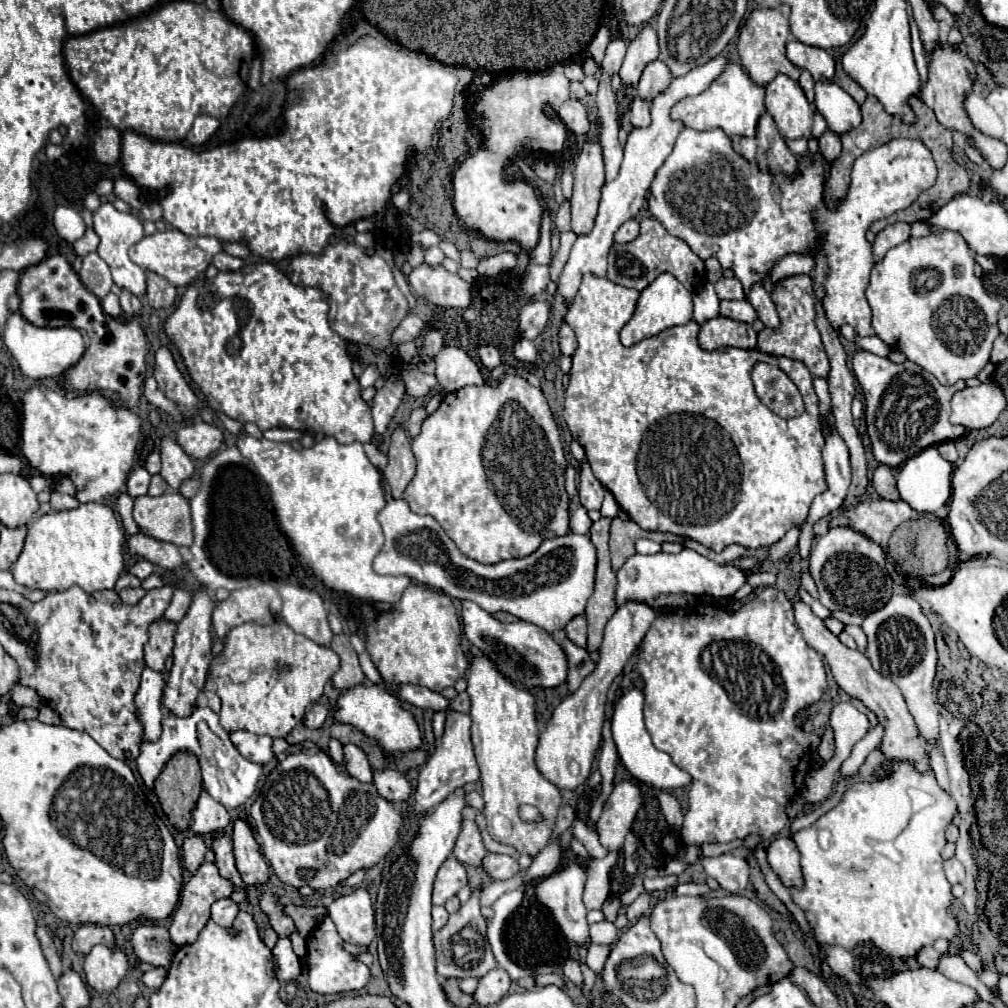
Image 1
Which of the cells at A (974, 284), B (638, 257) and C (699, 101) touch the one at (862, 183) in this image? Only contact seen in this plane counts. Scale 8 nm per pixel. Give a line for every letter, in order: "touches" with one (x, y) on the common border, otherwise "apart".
A: touches (867, 301)
B: touches (676, 237)
C: touches (712, 128)

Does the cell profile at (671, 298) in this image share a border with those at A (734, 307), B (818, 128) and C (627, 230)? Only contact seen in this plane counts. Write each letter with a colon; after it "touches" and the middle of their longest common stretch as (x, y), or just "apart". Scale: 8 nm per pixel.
A: apart
B: apart
C: apart

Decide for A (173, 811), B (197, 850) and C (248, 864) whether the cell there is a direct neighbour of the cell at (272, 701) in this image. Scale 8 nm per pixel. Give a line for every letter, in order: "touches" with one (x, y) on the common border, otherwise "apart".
A: apart
B: apart
C: apart

